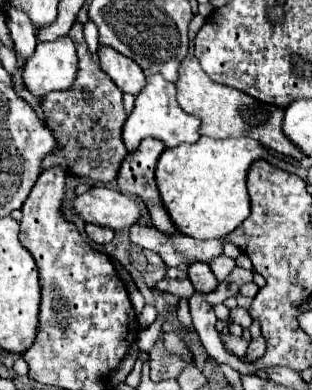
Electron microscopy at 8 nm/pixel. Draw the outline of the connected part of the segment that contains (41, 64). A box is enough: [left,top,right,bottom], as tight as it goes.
[24,36,76,96]

